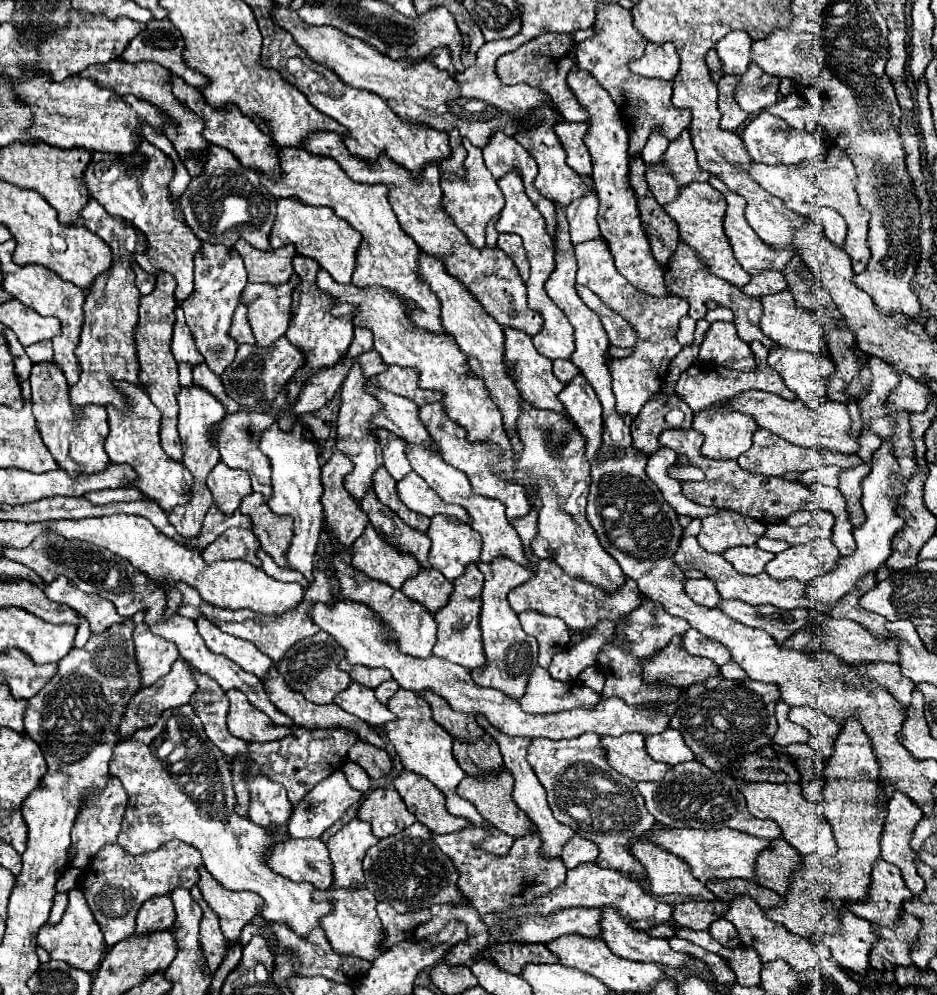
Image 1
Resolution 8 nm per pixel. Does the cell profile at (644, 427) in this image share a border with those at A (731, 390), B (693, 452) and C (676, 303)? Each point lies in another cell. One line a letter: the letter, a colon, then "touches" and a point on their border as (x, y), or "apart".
A: touches (684, 402)
B: touches (661, 435)
C: touches (647, 403)

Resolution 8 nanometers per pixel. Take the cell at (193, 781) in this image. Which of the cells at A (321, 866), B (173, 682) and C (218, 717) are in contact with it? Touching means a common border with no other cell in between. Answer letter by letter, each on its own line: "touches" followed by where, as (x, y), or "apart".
A: touches (283, 875)
B: touches (157, 719)
C: touches (197, 715)

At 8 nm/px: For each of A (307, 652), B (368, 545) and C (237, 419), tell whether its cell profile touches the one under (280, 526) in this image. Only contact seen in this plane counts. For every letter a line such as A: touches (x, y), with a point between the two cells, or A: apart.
A: apart
B: apart
C: touches (261, 494)

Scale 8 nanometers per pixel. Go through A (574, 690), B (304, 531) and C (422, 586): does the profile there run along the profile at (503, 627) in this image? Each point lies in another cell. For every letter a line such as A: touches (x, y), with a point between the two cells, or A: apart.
A: touches (527, 682)
B: apart
C: apart

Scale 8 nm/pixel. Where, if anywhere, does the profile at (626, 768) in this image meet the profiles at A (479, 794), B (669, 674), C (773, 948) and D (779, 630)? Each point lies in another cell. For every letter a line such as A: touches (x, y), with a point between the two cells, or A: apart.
A: apart
B: apart
C: apart
D: apart

